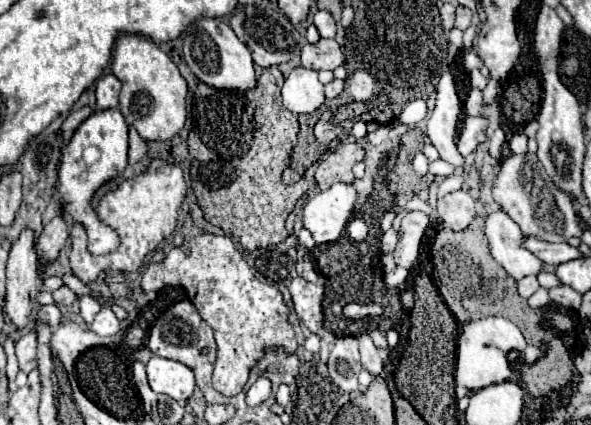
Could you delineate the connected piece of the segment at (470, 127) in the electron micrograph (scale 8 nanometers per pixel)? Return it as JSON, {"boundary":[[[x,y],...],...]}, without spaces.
{"boundary":[[[478,116],[478,118],[466,118],[464,120],[464,126],[462,126],[462,132],[460,132],[460,138],[458,138],[458,152],[462,156],[468,156],[472,154],[472,150],[478,148],[478,144],[486,138],[486,118],[484,116]]]}

